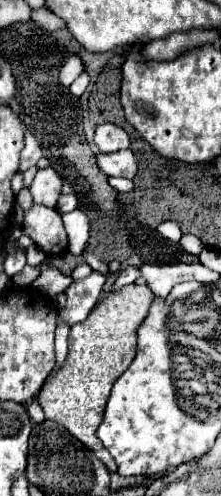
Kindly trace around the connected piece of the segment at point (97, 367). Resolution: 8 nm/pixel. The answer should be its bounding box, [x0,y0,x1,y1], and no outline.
[37,284,155,472]

